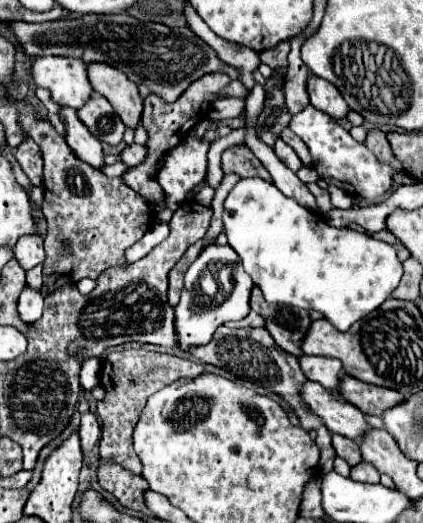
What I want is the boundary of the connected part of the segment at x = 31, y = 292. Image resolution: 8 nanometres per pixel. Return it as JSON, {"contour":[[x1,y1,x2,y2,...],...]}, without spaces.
{"contour":[[27,284,18,299,17,309,19,314,21,314,21,320,23,320,25,324,33,324,35,320,41,318,43,306,44,297,43,294,41,294,41,290,35,290,35,288,31,288,31,286]]}

